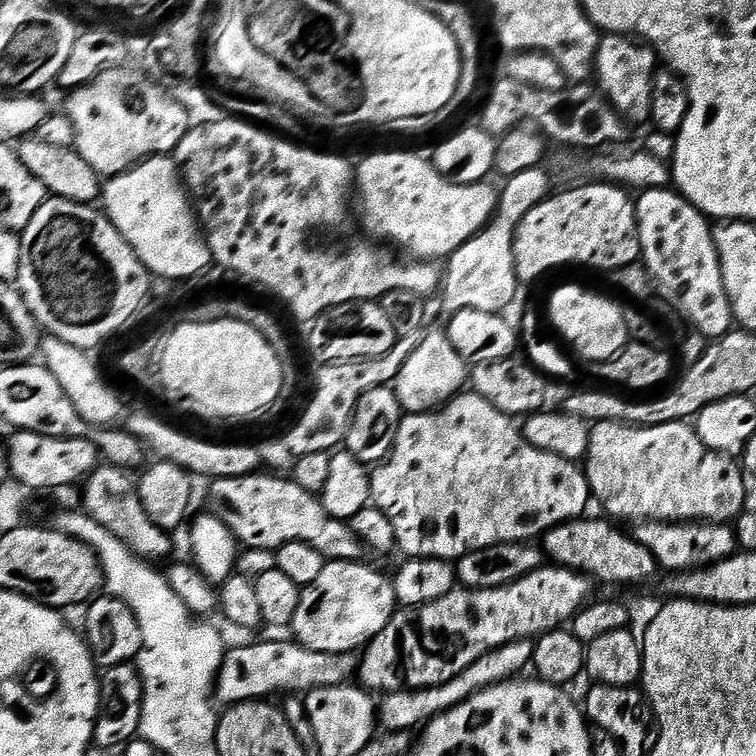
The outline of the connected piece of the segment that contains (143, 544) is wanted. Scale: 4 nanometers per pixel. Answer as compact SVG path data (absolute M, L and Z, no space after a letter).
M97 467L82 484L83 511L87 512L90 518L94 518L94 522L102 522L102 526L106 526L106 530L110 530L110 534L122 541L135 556L157 562L156 560L171 554L173 537L154 526L154 522L150 522L146 510L142 510L142 498L138 498L137 481L128 476L131 475L122 468Z

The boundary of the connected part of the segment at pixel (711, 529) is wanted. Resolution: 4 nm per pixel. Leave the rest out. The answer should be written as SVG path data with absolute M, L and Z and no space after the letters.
M646 520L635 525L634 535L636 541L650 554L654 554L657 565L668 572L683 572L689 568L706 568L709 564L716 564L736 555L738 541L733 525L728 522L665 522L662 520Z

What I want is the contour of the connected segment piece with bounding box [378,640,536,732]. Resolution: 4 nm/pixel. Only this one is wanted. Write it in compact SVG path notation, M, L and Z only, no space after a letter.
M532 640L506 642L506 646L498 646L486 654L482 654L482 658L478 658L478 662L474 662L474 666L466 666L466 670L462 670L462 674L450 678L450 682L439 684L433 688L387 693L378 704L379 723L389 732L407 732L419 729L429 720L441 716L446 710L466 702L474 694L495 684L505 684L507 680L517 679L523 673L520 671L531 665L535 649L535 643Z

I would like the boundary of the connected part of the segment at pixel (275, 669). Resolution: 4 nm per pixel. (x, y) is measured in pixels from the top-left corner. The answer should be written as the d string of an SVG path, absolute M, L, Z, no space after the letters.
M295 639L264 640L249 648L229 647L224 653L220 672L216 675L215 699L221 705L247 704L272 698L275 692L307 694L315 688L329 688L349 683L357 675L360 656L356 652L323 652L310 650Z

